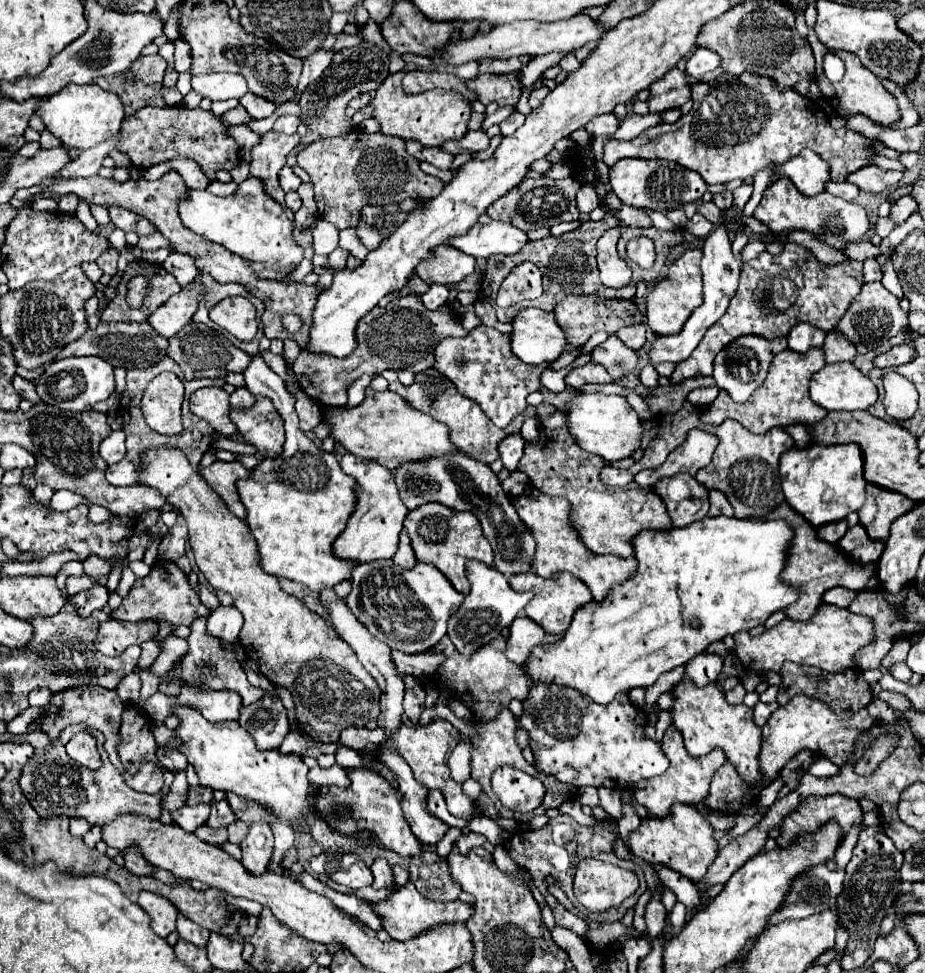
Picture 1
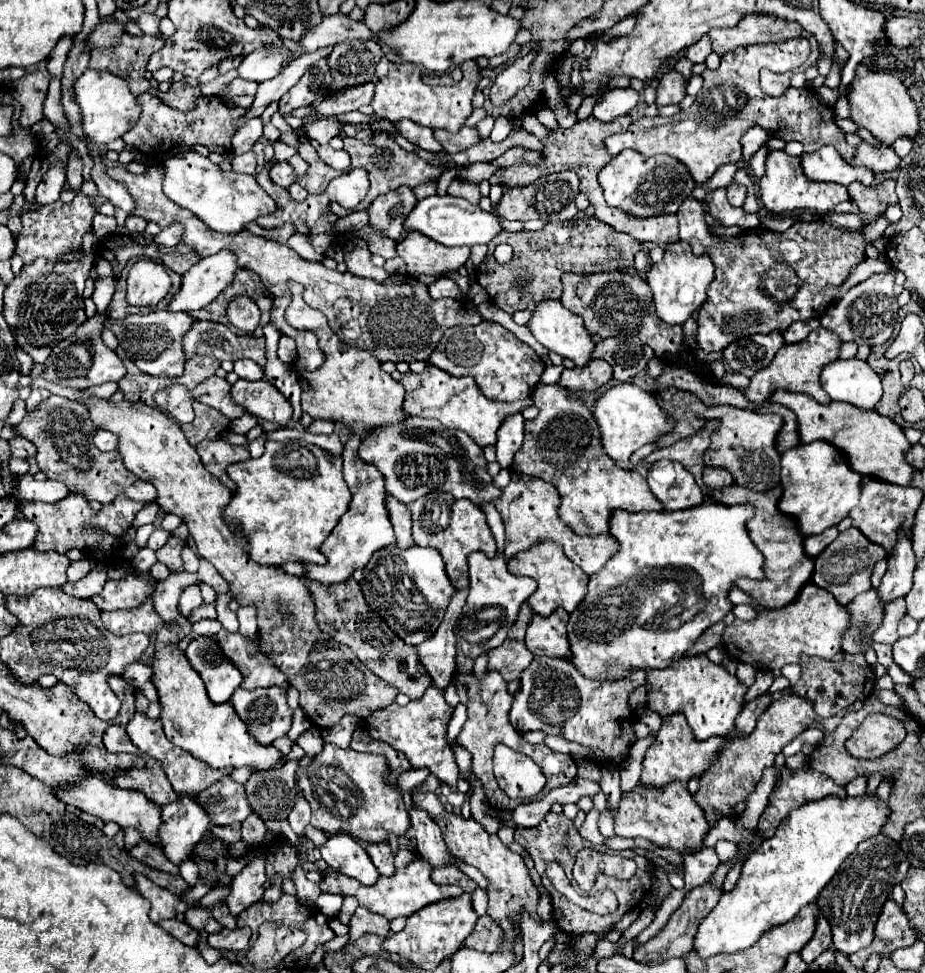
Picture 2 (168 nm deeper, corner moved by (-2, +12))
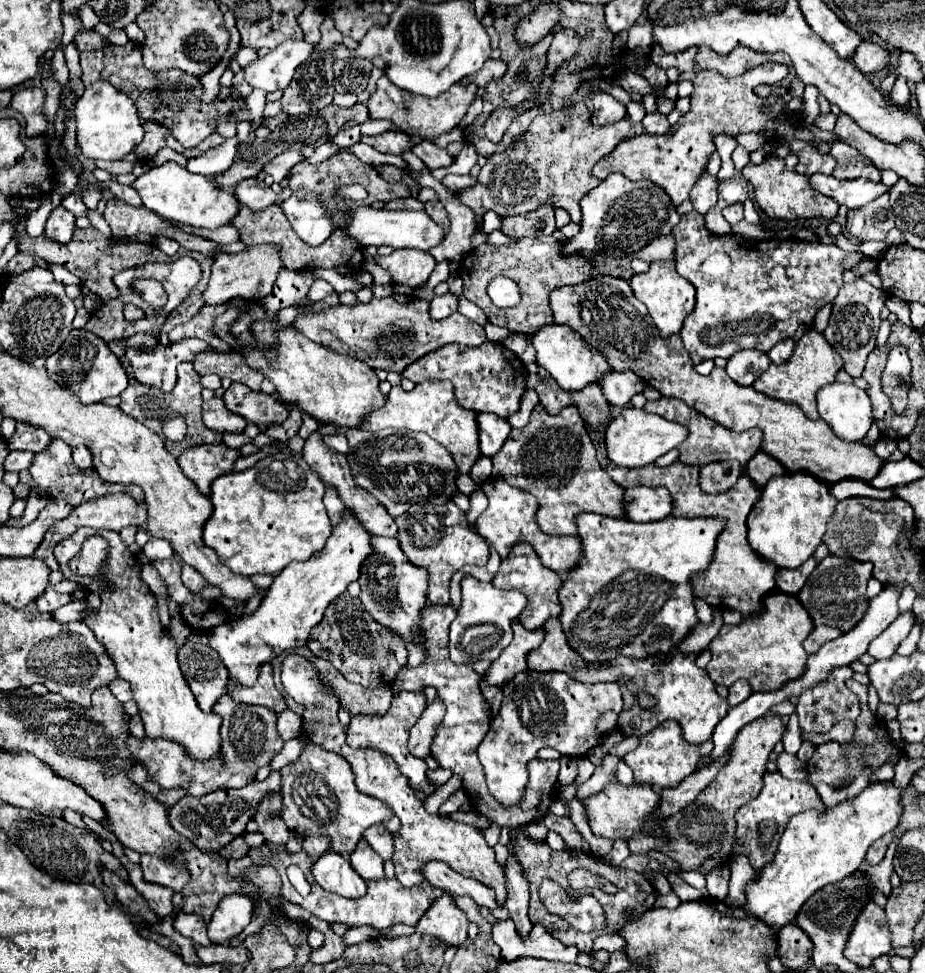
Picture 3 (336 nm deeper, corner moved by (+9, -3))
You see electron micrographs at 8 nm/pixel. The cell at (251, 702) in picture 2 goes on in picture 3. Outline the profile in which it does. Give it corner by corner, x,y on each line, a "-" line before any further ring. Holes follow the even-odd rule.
225,694
215,704
215,714
223,718
221,724
221,738
223,738
223,760
191,760
185,756
183,746
171,740
149,740
149,738
127,738
127,750
133,754
135,762
141,762
153,782
157,782
161,788
183,788
189,796
201,798
209,792
221,790
221,788
243,788
245,784
255,780
255,772
261,766
267,766
275,754
281,752
283,740
277,734
275,722
277,714
265,706
247,706
247,704
235,704
229,694

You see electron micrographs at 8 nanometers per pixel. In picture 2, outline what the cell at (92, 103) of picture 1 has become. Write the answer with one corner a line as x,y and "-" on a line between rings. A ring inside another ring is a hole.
88,69
74,85
76,91
76,101
82,109
82,127
84,127
84,135
98,143
98,145
106,145
114,139
120,139
126,131
130,131
138,119
140,119
140,105
136,101
136,95
132,95
128,81
124,81
118,75
112,75
108,71
94,71

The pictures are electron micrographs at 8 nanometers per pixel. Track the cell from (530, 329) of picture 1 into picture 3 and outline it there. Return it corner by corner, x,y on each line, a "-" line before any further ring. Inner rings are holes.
547,324
545,328
539,328
539,332
535,332
529,338
529,342
533,344
533,348
537,352
535,362
541,368
545,368
563,390
569,390
569,392
583,390
587,384
601,380
601,376
611,370
607,360
589,342
585,342
581,336
577,336
569,326

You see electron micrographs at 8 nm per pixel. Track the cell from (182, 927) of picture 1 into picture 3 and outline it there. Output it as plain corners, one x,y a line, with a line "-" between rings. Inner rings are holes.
181,912
179,916
175,916
175,922
173,922
175,930
185,936
185,938
191,938
195,944
201,944
201,946
207,946
211,944
209,936
207,936
207,924
201,916
197,914
185,914

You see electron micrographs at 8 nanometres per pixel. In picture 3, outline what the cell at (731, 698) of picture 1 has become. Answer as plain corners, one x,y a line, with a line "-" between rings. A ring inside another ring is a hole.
737,680
735,684
729,686
729,696
727,696
727,702
729,706
737,706
741,704
743,700
747,700
747,696
751,694
751,686
747,680

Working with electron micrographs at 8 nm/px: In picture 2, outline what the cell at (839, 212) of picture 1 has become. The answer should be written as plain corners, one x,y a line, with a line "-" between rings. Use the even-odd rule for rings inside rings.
770,151
766,159
766,173
760,179
760,199
770,213
782,215
804,209
834,209
838,203
848,199
848,189
838,183
812,181
804,177
800,157
790,157
784,151

